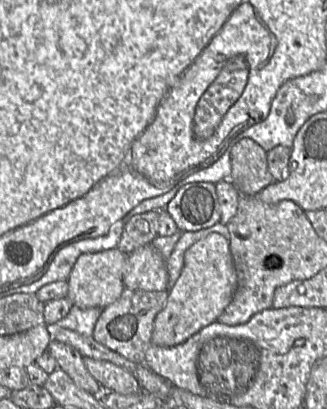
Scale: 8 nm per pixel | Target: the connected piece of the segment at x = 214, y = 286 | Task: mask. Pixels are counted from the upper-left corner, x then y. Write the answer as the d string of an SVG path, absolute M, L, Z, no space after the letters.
M211 233L198 240L186 250L180 276L169 289L166 304L155 318L152 344L176 346L216 322L231 303L236 289L237 273L228 239L220 233Z

